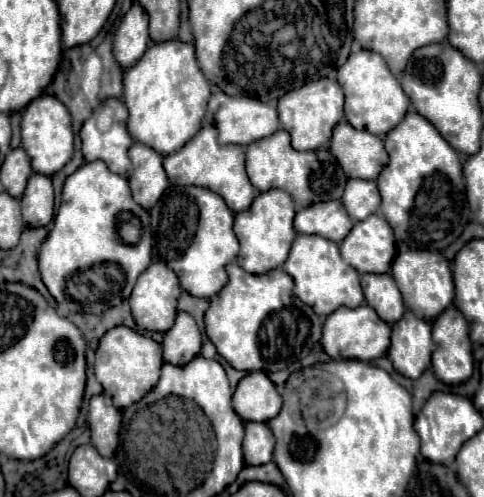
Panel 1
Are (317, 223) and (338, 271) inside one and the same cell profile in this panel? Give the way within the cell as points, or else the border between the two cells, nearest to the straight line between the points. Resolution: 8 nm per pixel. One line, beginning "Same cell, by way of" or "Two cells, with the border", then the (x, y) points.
Two cells, with the border (296, 233), (316, 234), (317, 236), (322, 236), (323, 238), (327, 238), (327, 240), (332, 240), (333, 242), (338, 243)

